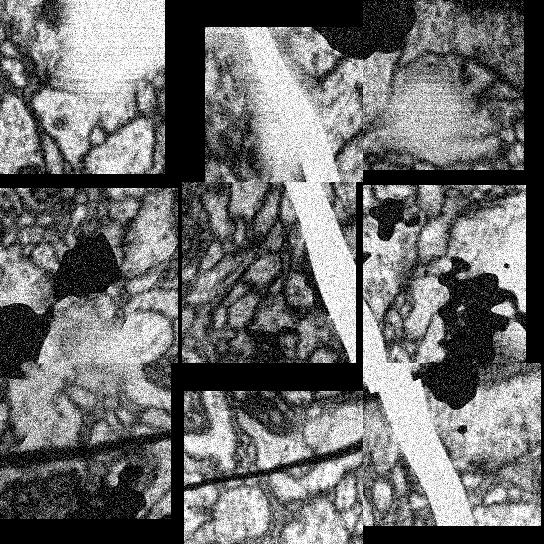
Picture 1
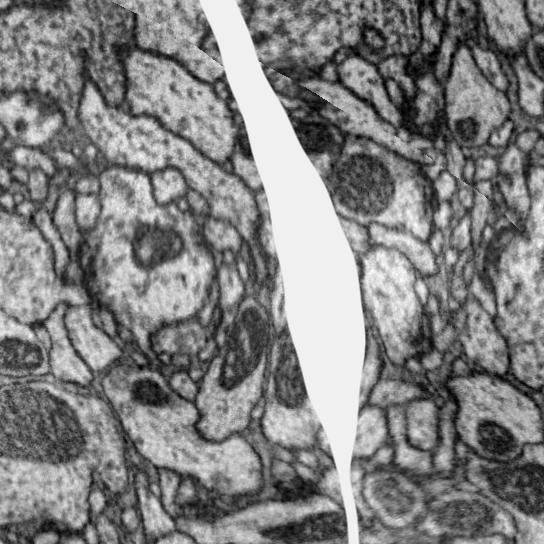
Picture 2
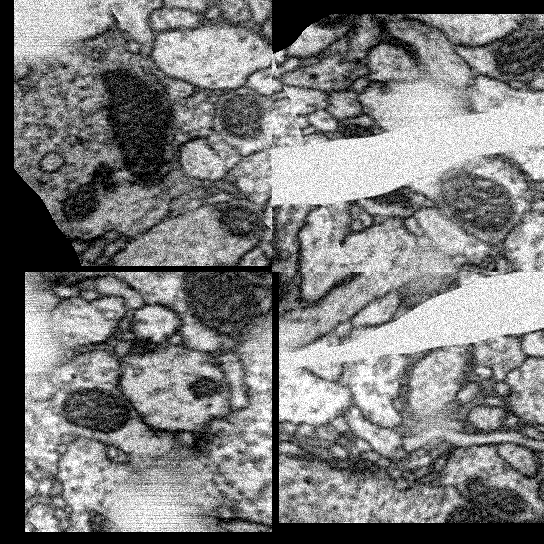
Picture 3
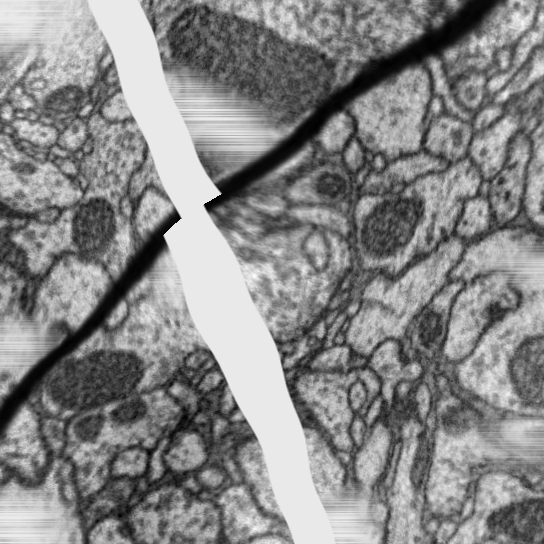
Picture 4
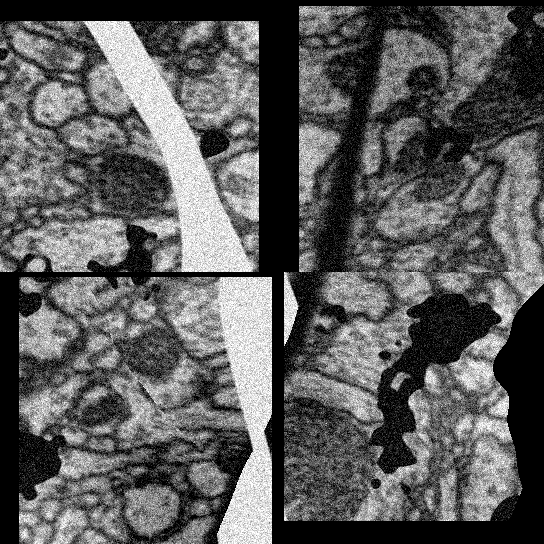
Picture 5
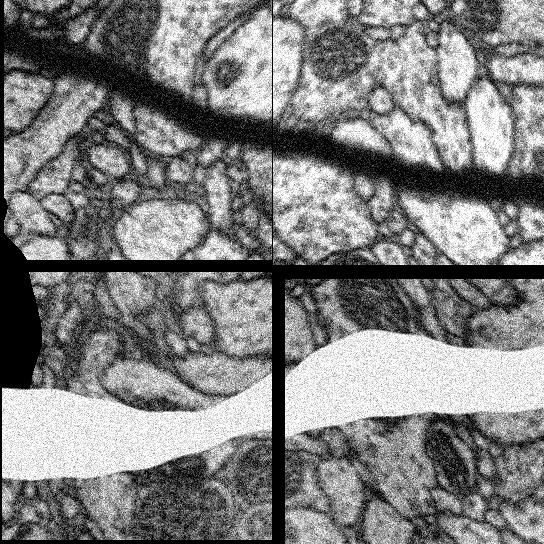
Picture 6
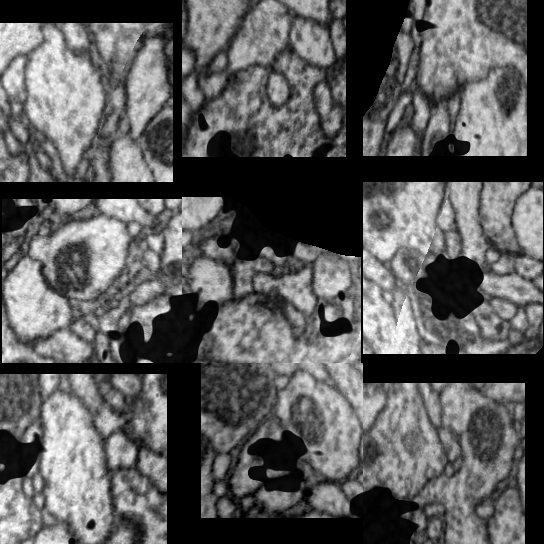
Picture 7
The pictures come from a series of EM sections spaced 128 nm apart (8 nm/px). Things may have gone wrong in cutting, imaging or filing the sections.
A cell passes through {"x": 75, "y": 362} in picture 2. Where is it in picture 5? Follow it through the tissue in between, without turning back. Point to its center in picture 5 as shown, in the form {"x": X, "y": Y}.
{"x": 312, "y": 384}

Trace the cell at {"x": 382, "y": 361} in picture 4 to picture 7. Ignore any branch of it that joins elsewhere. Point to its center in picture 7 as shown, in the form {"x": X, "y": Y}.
{"x": 77, "y": 38}

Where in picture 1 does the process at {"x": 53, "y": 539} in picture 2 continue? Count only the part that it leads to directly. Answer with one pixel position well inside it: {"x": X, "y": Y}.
{"x": 497, "y": 495}

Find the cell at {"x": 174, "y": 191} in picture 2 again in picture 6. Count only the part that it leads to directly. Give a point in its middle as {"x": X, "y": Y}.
{"x": 465, "y": 289}

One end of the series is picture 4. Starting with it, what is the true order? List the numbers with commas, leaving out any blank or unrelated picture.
4, 3, 6, 5, 7, 1, 2

